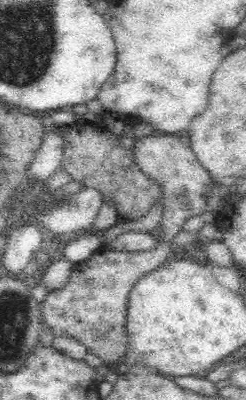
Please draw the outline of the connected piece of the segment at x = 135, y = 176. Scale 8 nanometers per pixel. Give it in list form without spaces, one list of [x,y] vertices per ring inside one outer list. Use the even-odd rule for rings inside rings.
[[[73,124],[66,128],[57,127],[66,139],[60,171],[65,171],[85,188],[98,189],[105,200],[114,201],[119,221],[137,220],[150,211],[155,200],[163,203],[161,188],[136,164],[134,155],[122,147],[108,129],[98,124]]]

